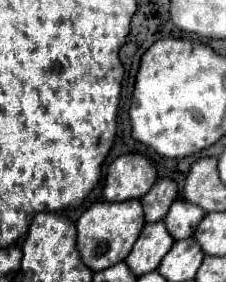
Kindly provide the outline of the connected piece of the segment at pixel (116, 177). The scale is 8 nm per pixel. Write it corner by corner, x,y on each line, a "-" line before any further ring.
138,153
120,155
108,167
102,195
106,201
140,199
156,181
156,169

